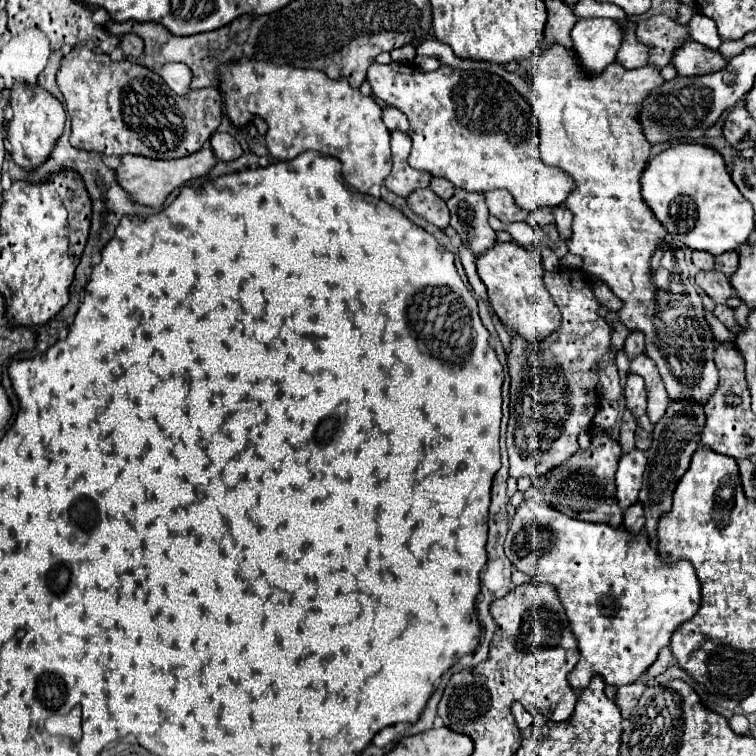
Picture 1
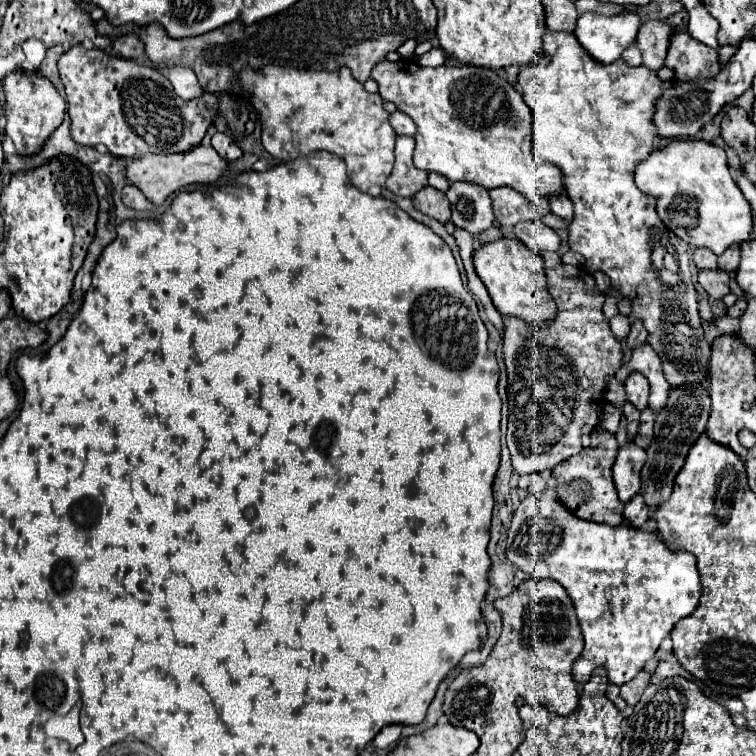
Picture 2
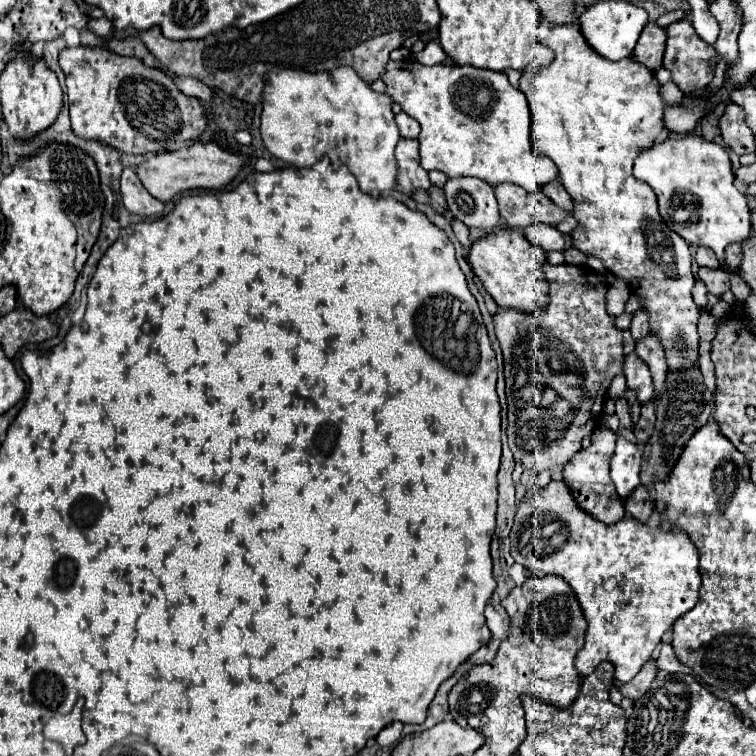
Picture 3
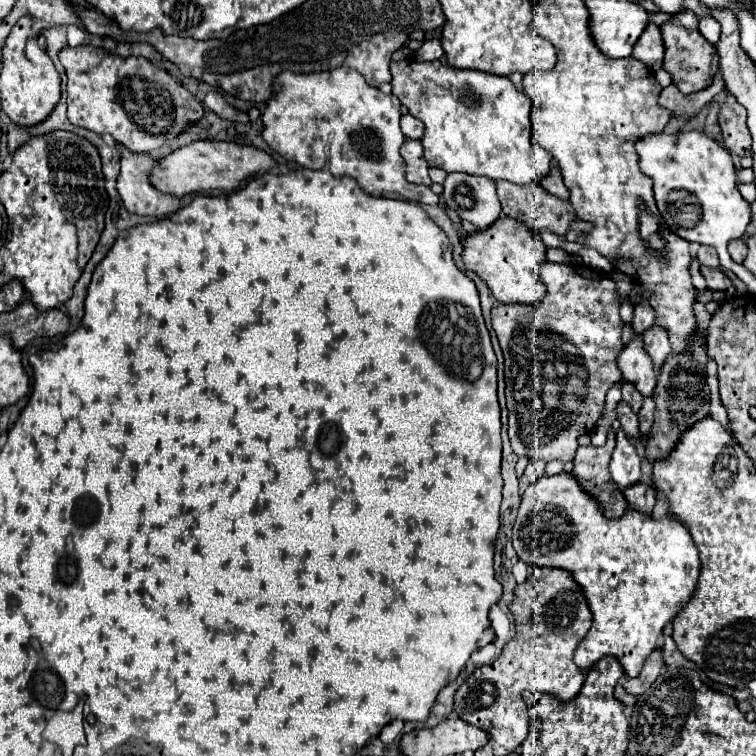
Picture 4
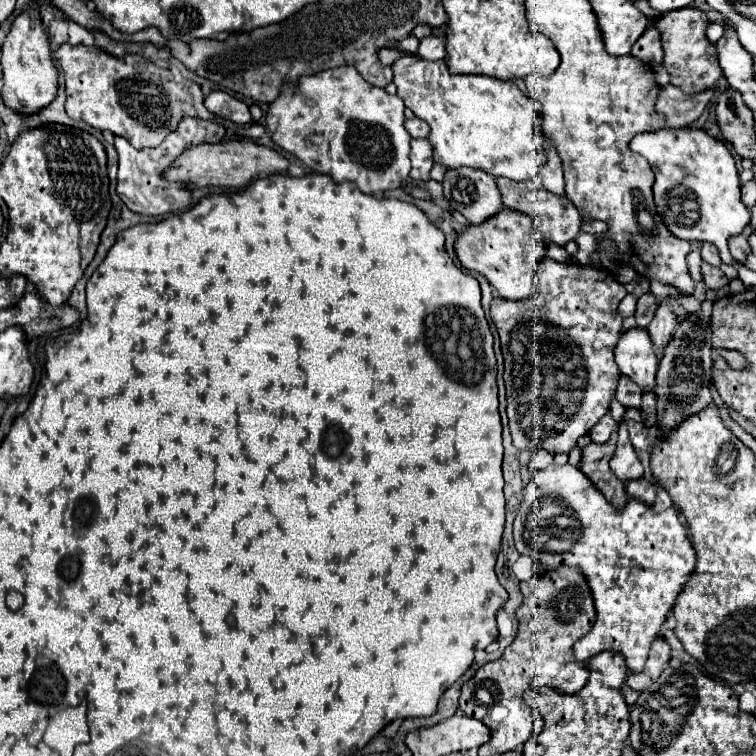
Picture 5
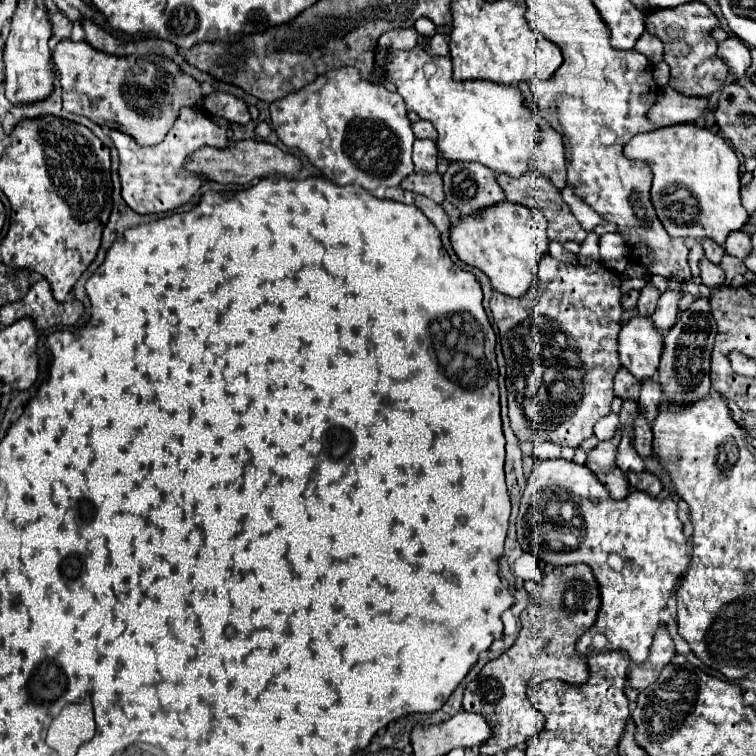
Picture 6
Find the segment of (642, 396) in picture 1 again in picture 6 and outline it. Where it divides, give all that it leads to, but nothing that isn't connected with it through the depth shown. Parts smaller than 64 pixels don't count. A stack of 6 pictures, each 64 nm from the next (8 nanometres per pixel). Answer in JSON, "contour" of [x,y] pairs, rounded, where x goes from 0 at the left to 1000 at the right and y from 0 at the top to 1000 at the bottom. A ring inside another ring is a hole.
{"contour":[[[841,415],[833,421],[817,444],[820,479],[844,503],[865,497],[873,468],[878,463],[878,442],[865,431],[860,418]]]}

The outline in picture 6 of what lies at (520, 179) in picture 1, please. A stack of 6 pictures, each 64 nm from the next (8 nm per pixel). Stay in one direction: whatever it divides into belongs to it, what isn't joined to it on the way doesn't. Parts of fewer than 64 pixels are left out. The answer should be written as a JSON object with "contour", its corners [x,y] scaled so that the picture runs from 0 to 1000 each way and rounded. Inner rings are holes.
{"contour":[[[558,58],[545,66],[513,63],[508,95],[511,106],[521,108],[524,122],[534,130],[537,143],[574,164],[579,172],[579,201],[595,214],[635,214],[659,230],[667,228],[672,233],[690,233],[698,228],[704,222],[712,167],[704,148],[693,140],[688,119],[683,114],[646,108],[601,108],[598,79],[593,74],[574,77],[577,95],[563,103],[558,87],[566,79],[569,74]]]}

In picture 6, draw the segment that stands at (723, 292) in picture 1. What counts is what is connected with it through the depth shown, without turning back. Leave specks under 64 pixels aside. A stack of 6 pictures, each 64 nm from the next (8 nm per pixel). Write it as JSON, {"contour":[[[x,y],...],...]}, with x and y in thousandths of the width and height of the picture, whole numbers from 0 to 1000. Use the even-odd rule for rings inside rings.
{"contour":[[[934,341],[926,344],[926,370],[934,378],[952,378],[958,376],[958,357],[942,347],[937,347]]]}

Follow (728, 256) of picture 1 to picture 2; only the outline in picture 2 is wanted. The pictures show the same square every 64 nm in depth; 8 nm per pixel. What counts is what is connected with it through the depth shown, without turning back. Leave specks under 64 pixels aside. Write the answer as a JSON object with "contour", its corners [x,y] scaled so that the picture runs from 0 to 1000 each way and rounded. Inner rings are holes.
{"contour":[[[966,325],[955,339],[950,339],[950,354],[960,357],[966,362],[974,360],[976,347],[979,347],[979,328],[976,325]]]}

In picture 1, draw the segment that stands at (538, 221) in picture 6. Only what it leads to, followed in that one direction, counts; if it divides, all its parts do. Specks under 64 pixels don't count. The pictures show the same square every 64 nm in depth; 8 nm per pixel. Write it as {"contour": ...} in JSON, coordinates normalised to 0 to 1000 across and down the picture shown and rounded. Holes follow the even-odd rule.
{"contour":[[[656,320],[635,344],[630,344],[632,365],[646,381],[646,397],[656,418],[675,434],[685,437],[704,455],[714,455],[720,444],[741,431],[741,413],[720,378],[720,354],[709,333],[683,320]]]}

